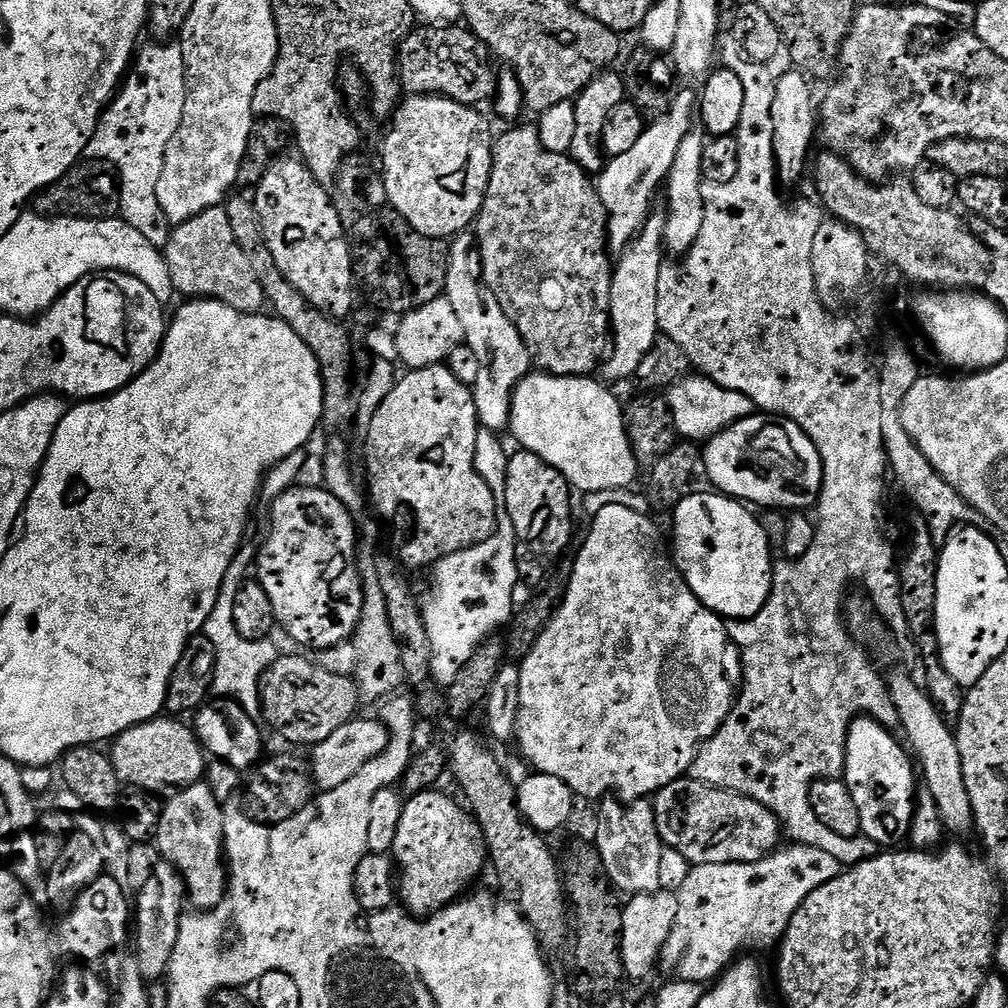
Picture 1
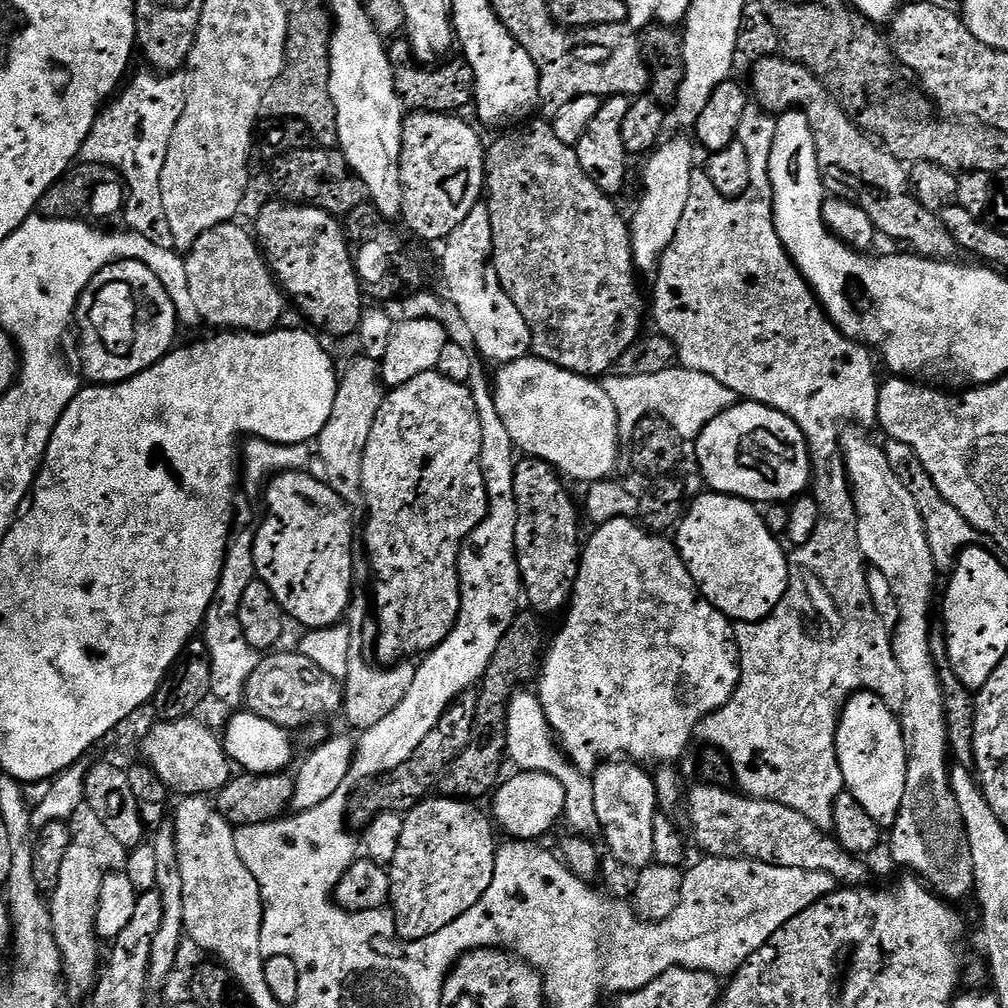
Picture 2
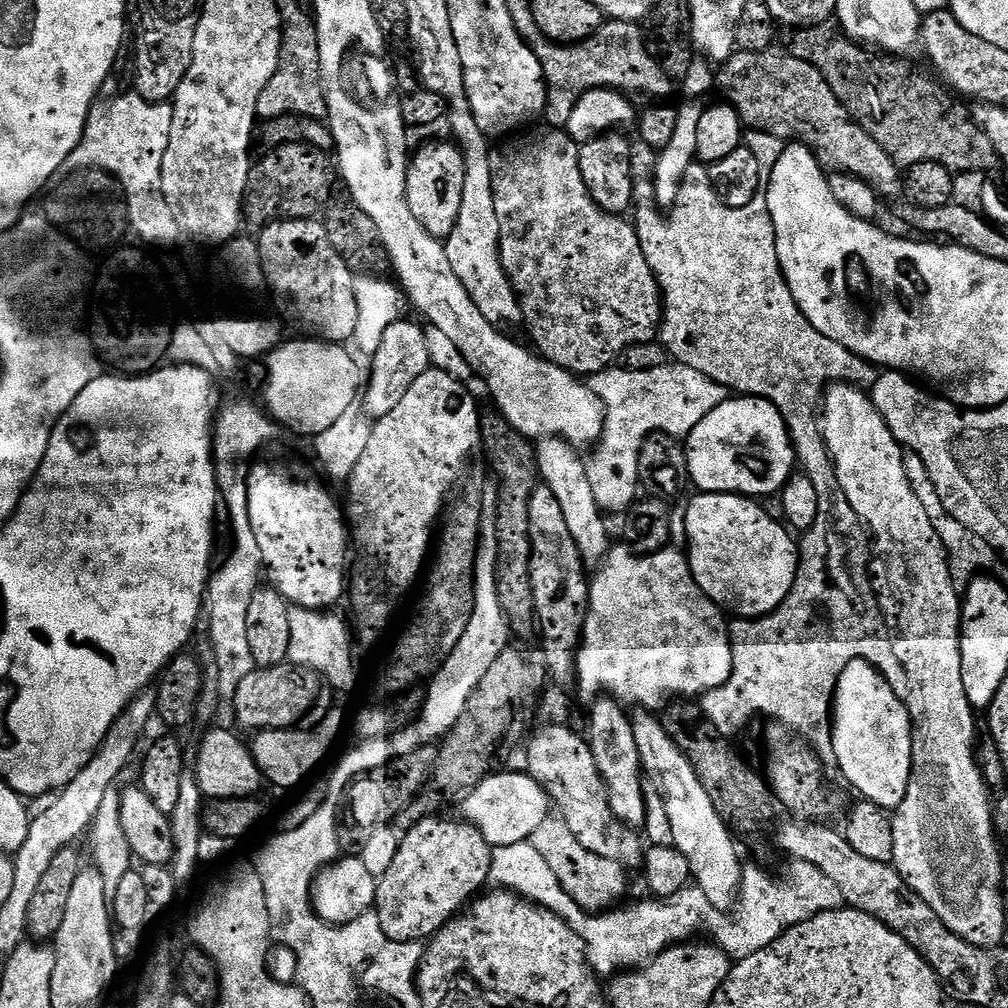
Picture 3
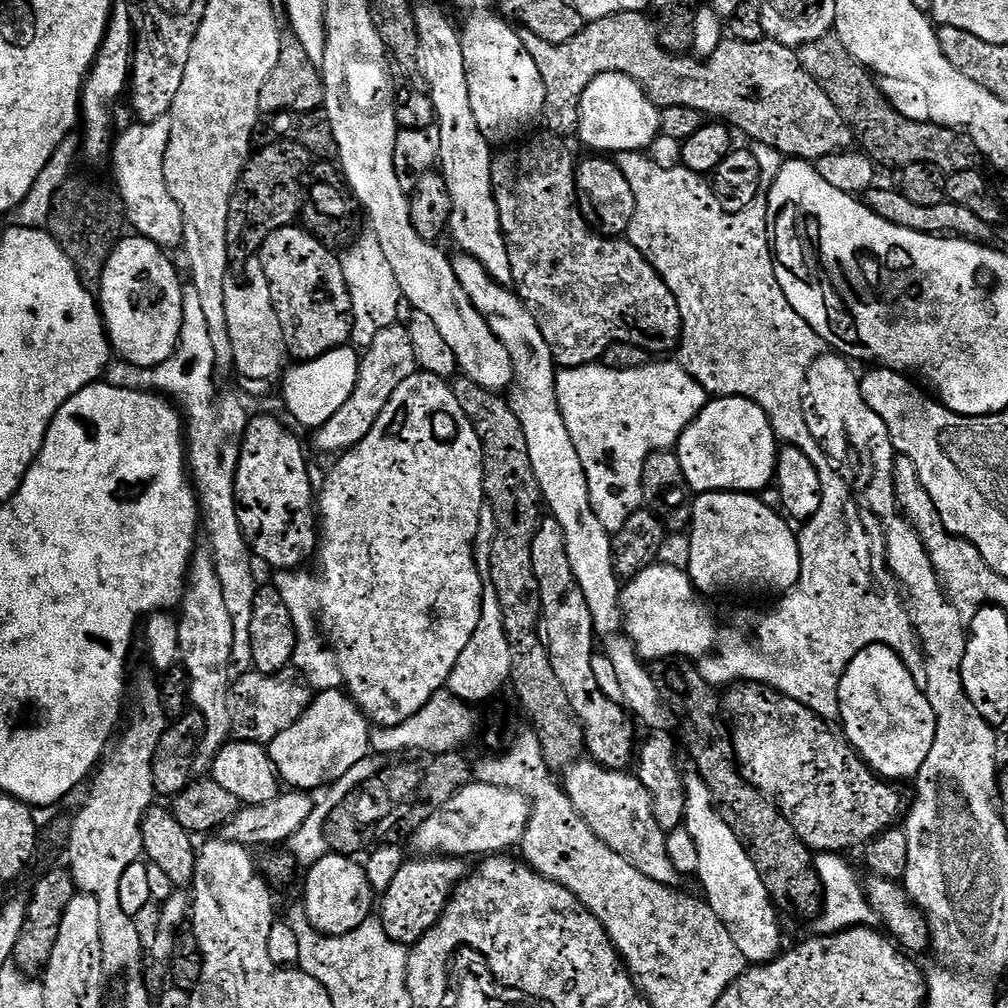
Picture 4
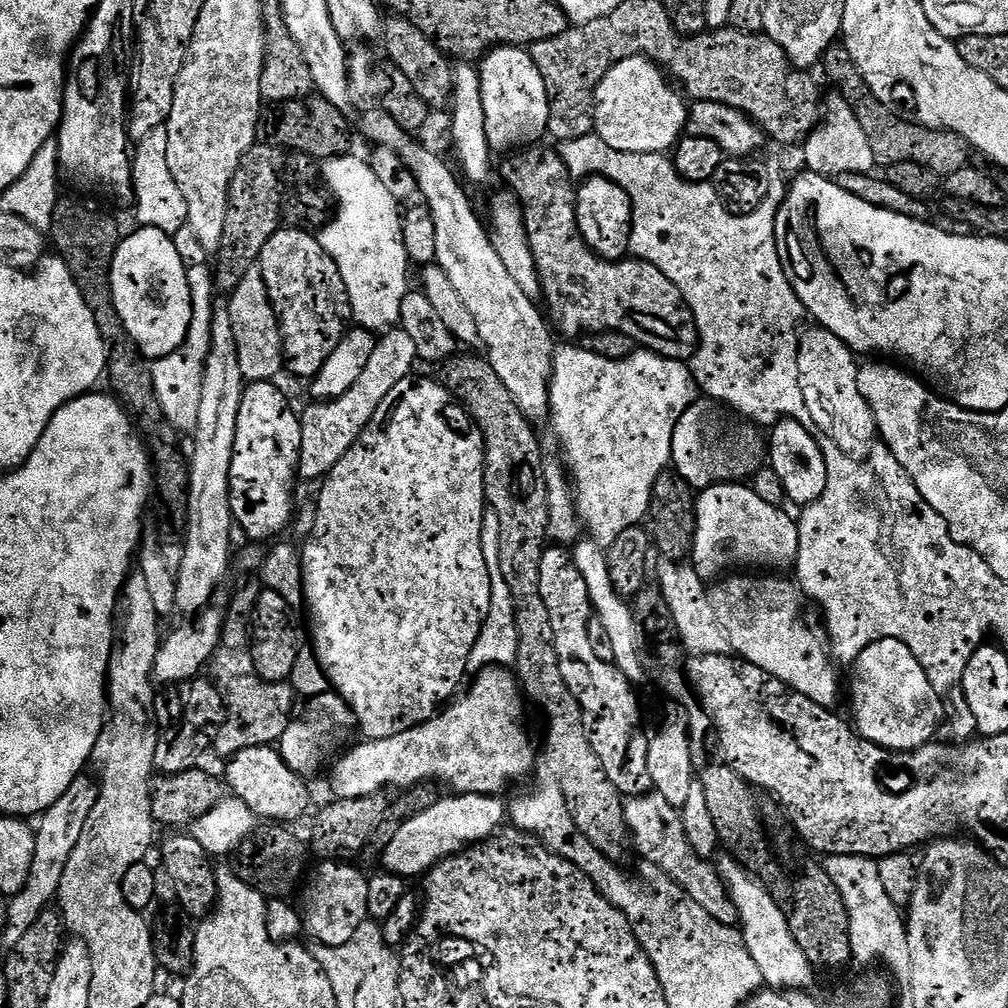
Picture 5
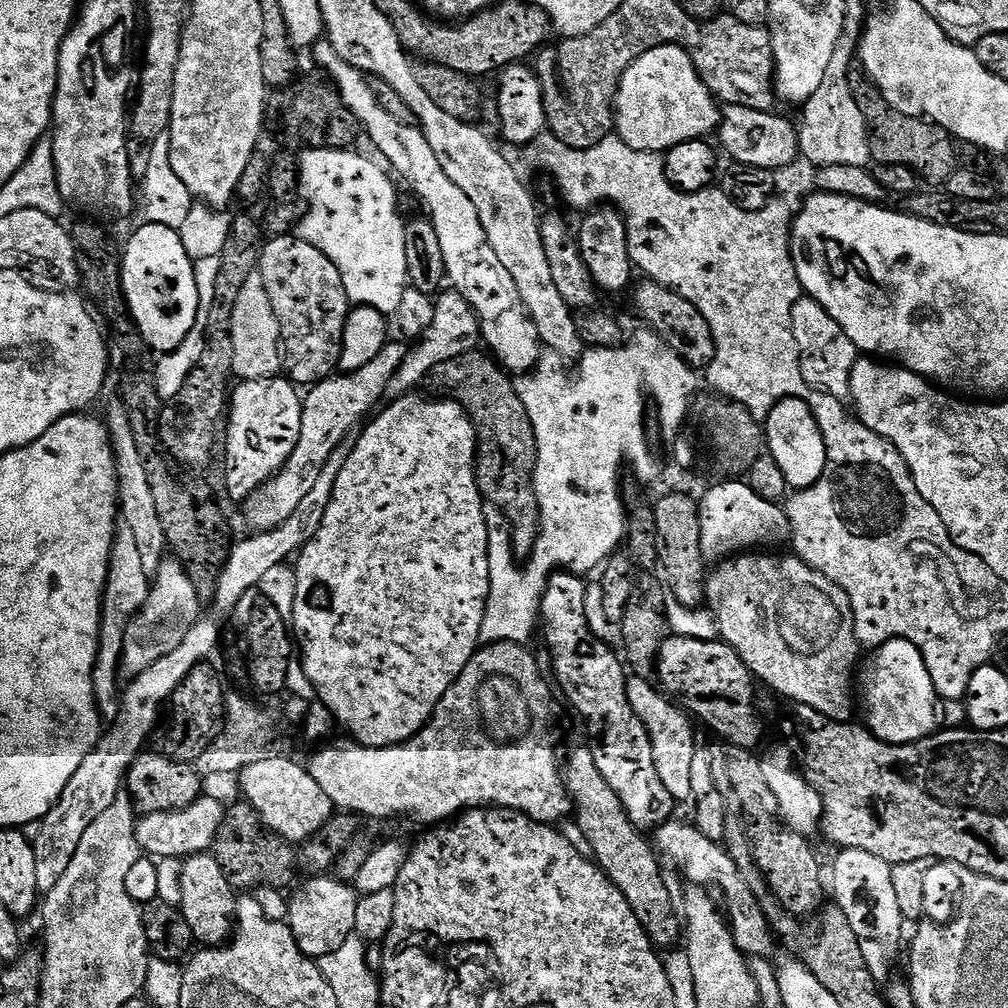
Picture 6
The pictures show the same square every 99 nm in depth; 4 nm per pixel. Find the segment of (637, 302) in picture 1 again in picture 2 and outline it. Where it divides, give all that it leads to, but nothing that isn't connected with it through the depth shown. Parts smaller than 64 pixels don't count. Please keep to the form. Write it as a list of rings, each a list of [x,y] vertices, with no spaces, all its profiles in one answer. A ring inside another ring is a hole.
[[[680,134],[677,140],[665,139],[647,157],[649,160],[644,164],[644,189],[641,190],[640,201],[636,204],[636,213],[630,216],[632,262],[639,271],[641,268],[649,274],[656,272],[663,252],[674,241],[674,234],[678,231],[690,196],[690,178],[694,169],[692,163],[694,144],[689,137],[688,141],[684,136],[687,135]]]

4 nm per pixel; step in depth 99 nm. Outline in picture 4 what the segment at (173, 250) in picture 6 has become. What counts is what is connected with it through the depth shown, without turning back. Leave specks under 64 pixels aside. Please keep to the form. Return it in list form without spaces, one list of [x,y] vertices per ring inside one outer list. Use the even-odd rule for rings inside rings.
[[[128,235],[121,239],[110,254],[98,287],[108,292],[104,296],[103,311],[116,312],[106,320],[106,332],[110,337],[111,347],[115,351],[117,348],[130,363],[137,364],[137,369],[143,370],[155,368],[156,365],[166,362],[166,358],[170,358],[170,354],[175,350],[176,343],[180,340],[184,294],[182,276],[173,264],[173,257],[144,236]],[[127,284],[136,284],[136,292],[144,300],[138,301],[137,304],[132,300],[116,300],[112,291],[115,288],[124,288]]]

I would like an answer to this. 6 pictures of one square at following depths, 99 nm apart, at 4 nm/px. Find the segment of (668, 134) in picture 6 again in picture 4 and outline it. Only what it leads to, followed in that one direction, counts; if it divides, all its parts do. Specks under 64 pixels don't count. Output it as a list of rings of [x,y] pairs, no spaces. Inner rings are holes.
[[[621,72],[602,74],[586,86],[580,103],[580,140],[596,154],[643,153],[655,142],[660,131],[661,109],[649,98],[645,85]]]

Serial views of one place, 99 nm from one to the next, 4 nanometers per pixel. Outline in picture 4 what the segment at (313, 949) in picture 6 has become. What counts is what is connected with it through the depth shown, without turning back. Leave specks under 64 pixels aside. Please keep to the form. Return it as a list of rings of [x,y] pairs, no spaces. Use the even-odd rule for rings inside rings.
[[[329,854],[322,857],[317,864],[311,865],[307,872],[308,877],[304,880],[304,901],[302,901],[302,907],[310,923],[323,936],[350,934],[354,930],[358,930],[358,926],[362,926],[362,922],[366,922],[373,915],[374,902],[372,906],[372,899],[374,899],[374,893],[370,886],[370,878],[364,869],[364,864],[359,859],[339,854]]]

